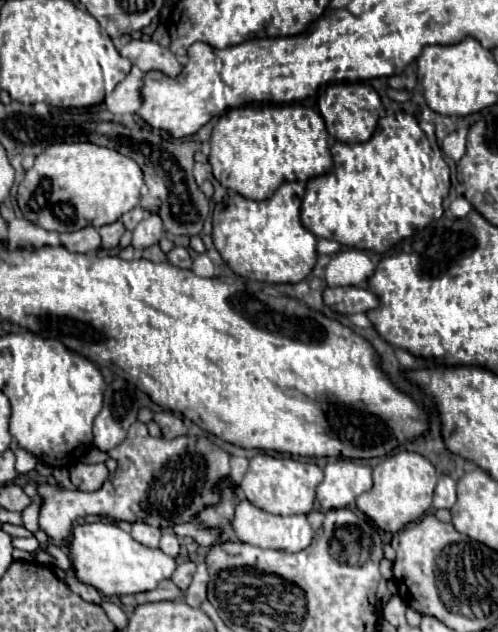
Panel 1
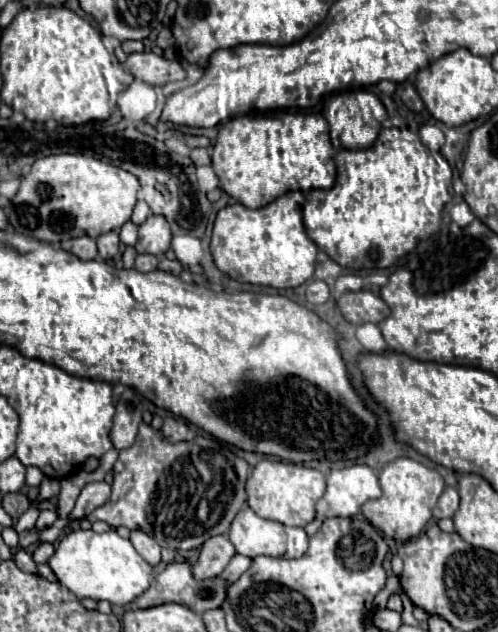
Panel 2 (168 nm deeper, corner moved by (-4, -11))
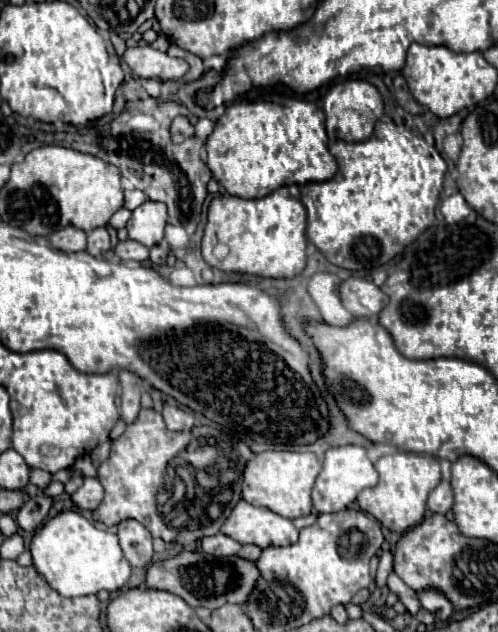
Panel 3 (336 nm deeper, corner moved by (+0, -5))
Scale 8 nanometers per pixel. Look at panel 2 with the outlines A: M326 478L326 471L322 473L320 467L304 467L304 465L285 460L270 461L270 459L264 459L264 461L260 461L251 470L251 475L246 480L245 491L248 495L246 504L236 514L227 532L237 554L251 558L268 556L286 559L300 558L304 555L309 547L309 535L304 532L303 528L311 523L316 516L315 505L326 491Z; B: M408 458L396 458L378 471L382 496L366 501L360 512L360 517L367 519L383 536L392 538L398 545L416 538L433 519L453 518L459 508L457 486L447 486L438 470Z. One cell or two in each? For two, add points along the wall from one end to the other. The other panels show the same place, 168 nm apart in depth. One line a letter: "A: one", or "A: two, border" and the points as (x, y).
A: two, border (246, 504), (264, 518), (302, 528)
B: two, border (447, 486), (440, 493), (431, 509), (433, 518)

